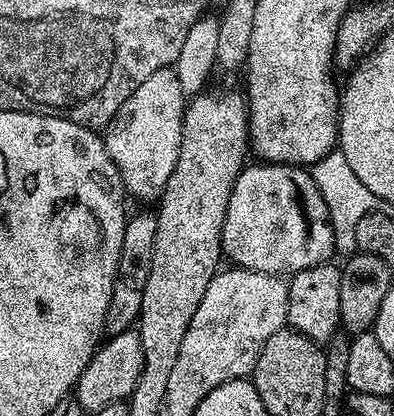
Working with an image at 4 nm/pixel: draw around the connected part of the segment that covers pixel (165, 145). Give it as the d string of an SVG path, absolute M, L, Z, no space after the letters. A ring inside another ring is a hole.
M172 67L158 69L158 73L150 73L134 93L120 106L118 113L113 117L103 132L102 138L106 149L110 153L110 161L118 169L118 173L124 182L125 192L136 199L159 200L160 195L166 189L166 181L170 181L170 173L174 173L174 165L178 165L178 149L182 145L182 121L186 97L182 93L182 85L178 83L178 77Z

